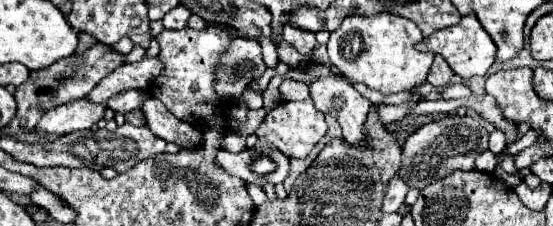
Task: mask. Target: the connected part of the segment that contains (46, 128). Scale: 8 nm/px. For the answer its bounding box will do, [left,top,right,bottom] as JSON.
[36,97,108,139]

